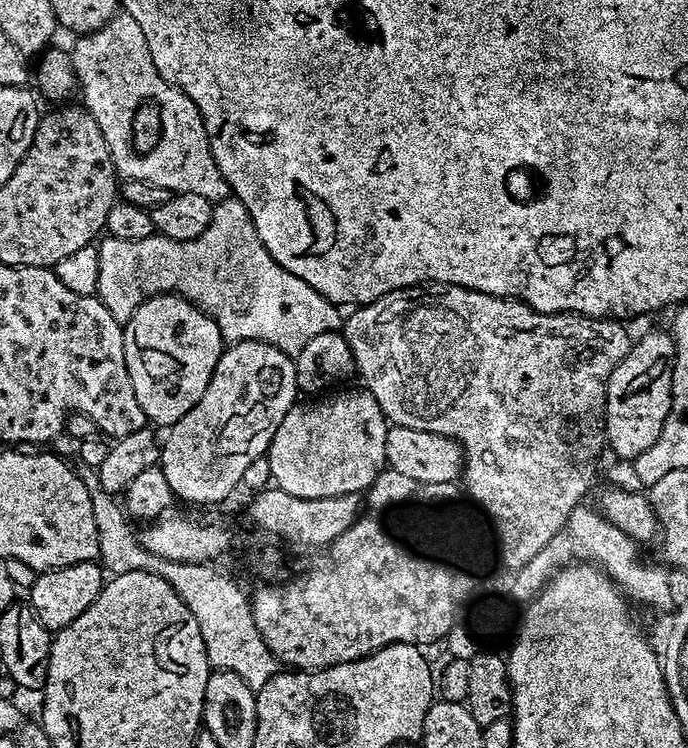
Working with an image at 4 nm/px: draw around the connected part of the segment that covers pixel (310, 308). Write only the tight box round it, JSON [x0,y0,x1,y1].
[96,198,342,354]

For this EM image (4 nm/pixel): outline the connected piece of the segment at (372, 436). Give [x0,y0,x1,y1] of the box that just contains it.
[266,390,390,498]

